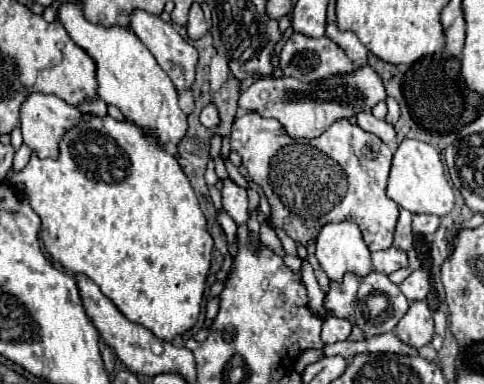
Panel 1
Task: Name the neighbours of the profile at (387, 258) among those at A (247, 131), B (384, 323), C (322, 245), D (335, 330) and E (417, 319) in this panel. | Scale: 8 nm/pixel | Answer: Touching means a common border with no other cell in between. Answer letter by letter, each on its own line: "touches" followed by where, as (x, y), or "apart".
A: touches (382, 249)
B: touches (380, 272)
C: touches (371, 261)
D: apart
E: apart

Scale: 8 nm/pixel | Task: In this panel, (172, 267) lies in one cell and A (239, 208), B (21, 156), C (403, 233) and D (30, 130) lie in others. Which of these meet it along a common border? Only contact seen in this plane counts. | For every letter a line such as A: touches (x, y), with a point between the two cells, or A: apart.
A: apart
B: touches (23, 166)
C: apart
D: touches (59, 142)

